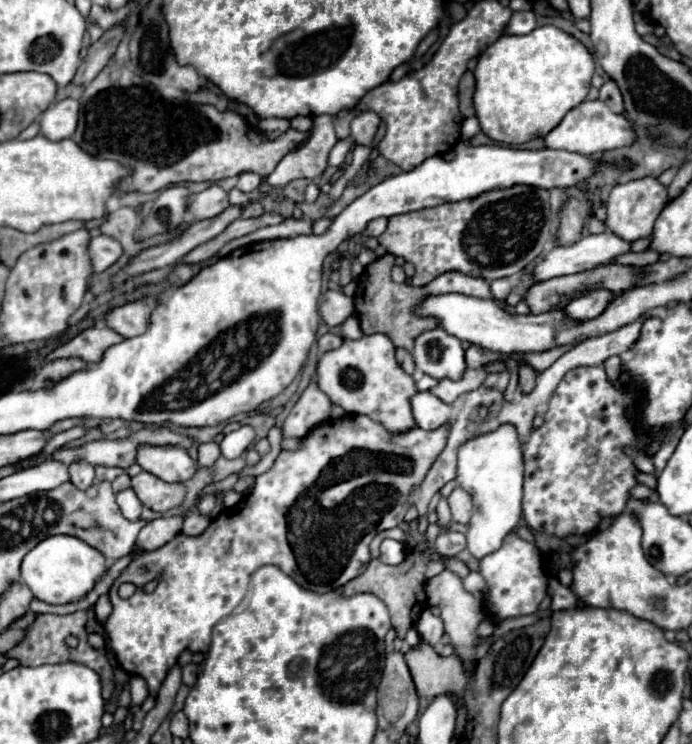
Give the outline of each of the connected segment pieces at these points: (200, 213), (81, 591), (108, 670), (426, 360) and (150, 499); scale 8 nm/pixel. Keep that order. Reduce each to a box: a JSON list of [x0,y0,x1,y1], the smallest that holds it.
[[188,186,230,220],[22,536,106,604],[8,612,114,700],[412,326,466,380],[132,472,184,512]]

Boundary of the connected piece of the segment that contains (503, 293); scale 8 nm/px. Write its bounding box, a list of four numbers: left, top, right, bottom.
[490,278,514,300]

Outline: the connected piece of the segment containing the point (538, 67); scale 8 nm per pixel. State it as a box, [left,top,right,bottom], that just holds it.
[474,26,594,146]

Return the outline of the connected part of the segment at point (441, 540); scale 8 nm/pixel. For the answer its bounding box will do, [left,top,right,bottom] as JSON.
[434,530,466,556]

